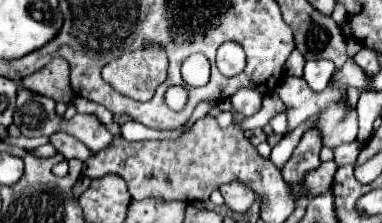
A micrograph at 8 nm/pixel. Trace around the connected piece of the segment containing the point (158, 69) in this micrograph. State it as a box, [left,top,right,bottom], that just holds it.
[102,47,166,99]

